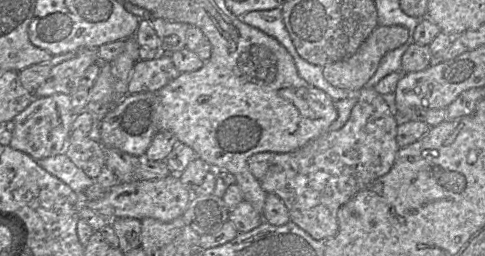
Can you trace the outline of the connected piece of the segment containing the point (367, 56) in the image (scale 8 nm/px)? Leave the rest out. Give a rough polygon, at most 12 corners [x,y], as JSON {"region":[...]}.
{"region":[[378,25],[353,55],[322,67],[334,87],[360,91],[407,39]]}

